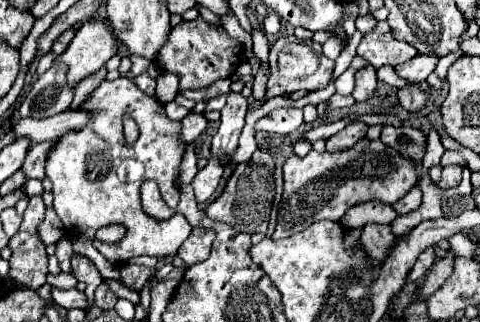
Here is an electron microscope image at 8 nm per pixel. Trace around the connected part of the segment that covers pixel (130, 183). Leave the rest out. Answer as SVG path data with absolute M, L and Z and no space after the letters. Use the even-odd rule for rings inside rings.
M119 78L115 82L107 82L107 80L101 82L101 86L93 92L93 96L83 104L83 110L93 112L93 120L87 126L83 126L81 130L73 130L73 132L67 132L65 136L61 136L57 146L51 150L51 154L47 158L47 166L45 166L47 178L53 182L53 208L67 230L65 234L89 238L93 242L93 246L111 264L117 264L117 266L125 264L127 260L137 258L141 254L155 256L155 258L175 256L179 246L191 234L191 224L179 212L175 212L169 220L157 220L157 218L149 216L147 212L143 212L139 186L143 184L143 180L155 180L159 184L159 192L161 192L163 202L169 208L177 208L179 188L173 184L173 178L177 174L177 166L179 166L181 154L183 154L181 124L169 120L165 116L163 106L159 104L159 100L143 94L135 86L135 82L131 82L129 78ZM123 116L131 116L139 126L141 134L133 146L129 146L123 138ZM109 224L125 224L127 234L119 244L105 244L95 238L95 232L103 226L109 226Z

